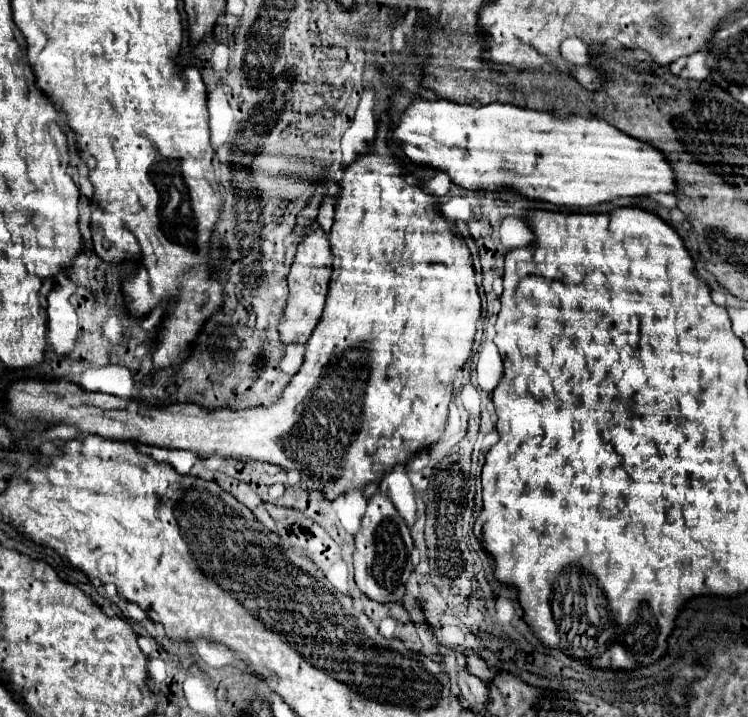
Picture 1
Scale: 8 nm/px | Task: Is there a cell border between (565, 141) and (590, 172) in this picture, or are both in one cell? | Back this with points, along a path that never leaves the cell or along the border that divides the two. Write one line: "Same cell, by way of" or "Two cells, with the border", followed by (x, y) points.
Same cell, by way of (569, 150)

